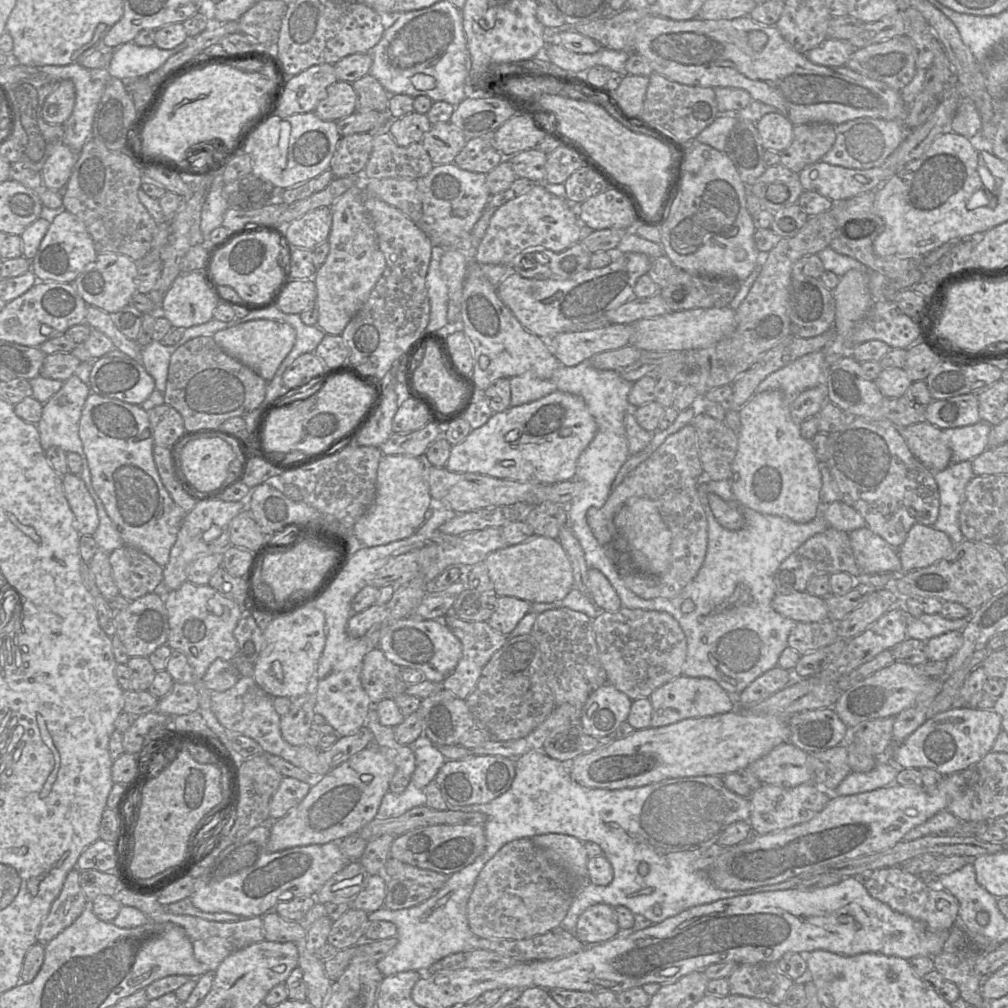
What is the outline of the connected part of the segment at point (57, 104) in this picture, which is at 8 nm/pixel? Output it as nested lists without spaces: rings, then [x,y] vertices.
[[[62,80],[45,99],[42,117],[50,124],[63,125],[71,116],[75,105],[75,86],[71,80]]]

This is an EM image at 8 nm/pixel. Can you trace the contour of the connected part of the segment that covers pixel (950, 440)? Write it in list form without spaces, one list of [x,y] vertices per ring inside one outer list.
[[[986,421],[942,429],[945,442],[952,452],[952,463],[972,461],[988,448],[988,438],[993,425]]]

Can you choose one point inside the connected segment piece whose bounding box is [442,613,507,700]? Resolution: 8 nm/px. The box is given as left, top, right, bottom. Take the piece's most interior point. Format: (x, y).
(479, 640)

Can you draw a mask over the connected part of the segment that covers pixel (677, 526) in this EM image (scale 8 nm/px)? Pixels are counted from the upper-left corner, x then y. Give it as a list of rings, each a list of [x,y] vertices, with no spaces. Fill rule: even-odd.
[[[689,423],[669,435],[646,460],[612,490],[602,507],[591,507],[587,510],[586,521],[593,535],[606,549],[624,584],[637,596],[644,599],[674,598],[699,572],[708,544],[708,522],[698,495],[698,485],[703,477],[705,476],[698,453],[697,432],[694,425]],[[634,497],[645,497],[654,501],[671,532],[671,562],[667,571],[662,574],[648,574],[634,567],[628,543],[614,525],[616,513]]]

